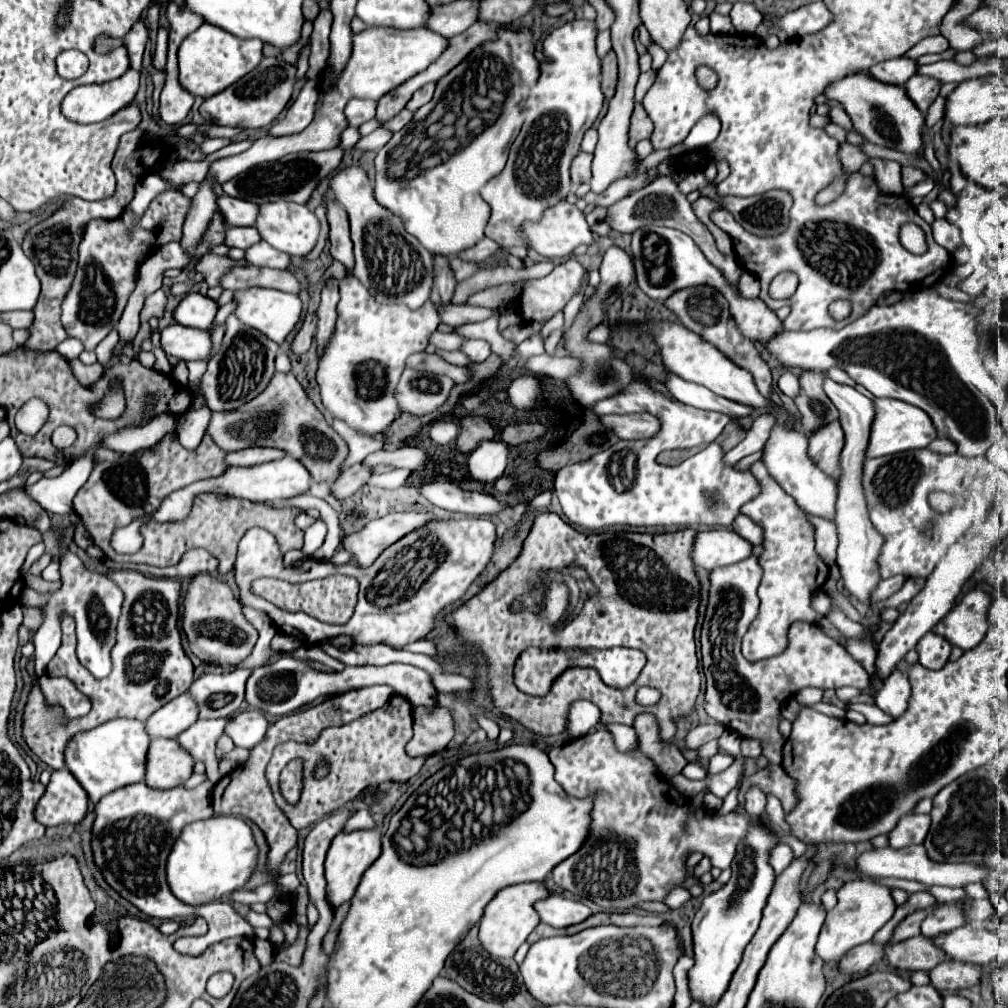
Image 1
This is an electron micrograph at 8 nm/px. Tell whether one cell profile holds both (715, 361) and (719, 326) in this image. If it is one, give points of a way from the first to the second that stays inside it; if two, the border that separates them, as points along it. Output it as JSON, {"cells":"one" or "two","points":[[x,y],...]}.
{"cells":"two","points":[[677,320],[682,326],[685,326],[694,334],[698,334],[706,342],[715,346],[726,358],[732,360],[734,364],[751,372],[761,392]]}

